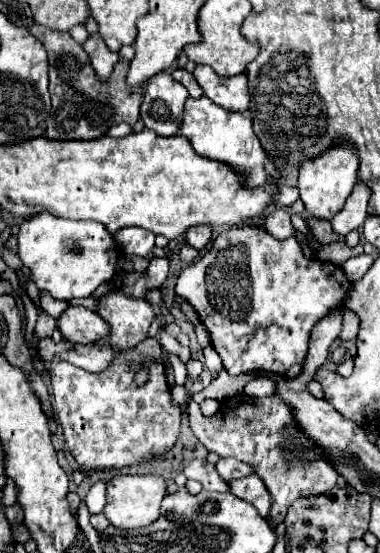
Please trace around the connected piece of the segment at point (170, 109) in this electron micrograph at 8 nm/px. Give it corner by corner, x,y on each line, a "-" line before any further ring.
159,72
149,78
141,102
141,120
145,128
157,132
159,136
177,134
179,116
187,98
189,94
185,86
175,82
171,74

